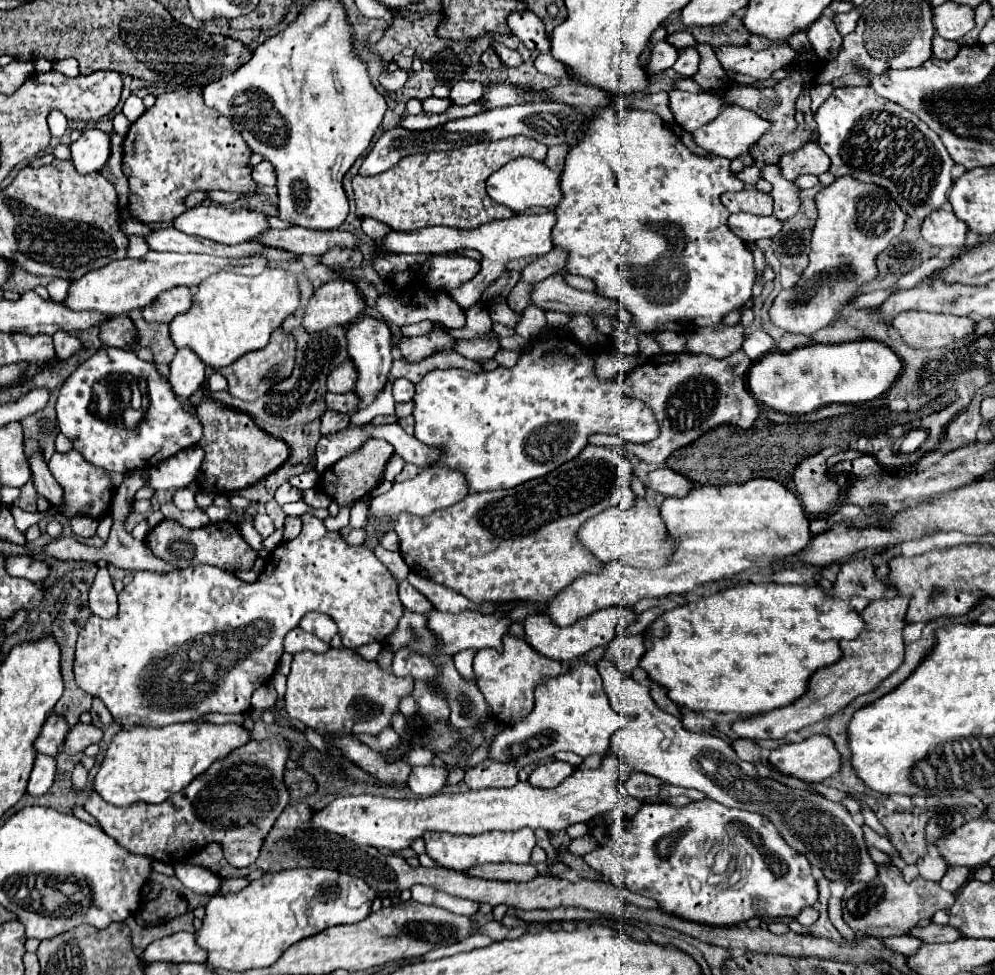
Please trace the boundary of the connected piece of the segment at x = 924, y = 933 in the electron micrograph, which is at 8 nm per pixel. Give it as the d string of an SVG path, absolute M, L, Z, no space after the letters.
M931 923L923 929L915 927L915 933L909 933L909 935L915 935L915 937L923 939L925 943L949 943L949 941L961 939L959 929L955 929L951 925L937 925L937 923Z

